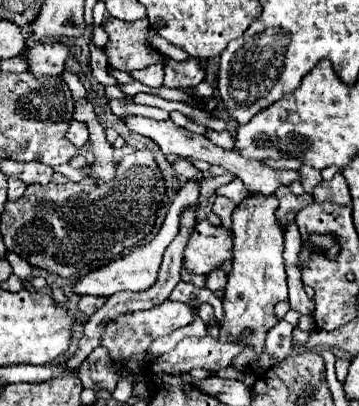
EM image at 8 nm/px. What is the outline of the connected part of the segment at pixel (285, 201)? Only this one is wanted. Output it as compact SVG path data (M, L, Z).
M280 186L280 188L274 192L274 196L276 196L278 202L280 202L280 206L278 206L278 210L276 210L276 220L278 220L278 224L280 224L282 228L286 228L290 222L294 222L294 216L298 214L298 210L302 210L302 208L306 206L306 202L304 202L302 196L292 194L286 186Z

